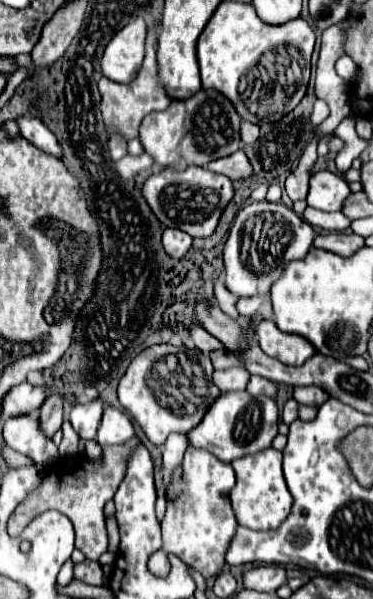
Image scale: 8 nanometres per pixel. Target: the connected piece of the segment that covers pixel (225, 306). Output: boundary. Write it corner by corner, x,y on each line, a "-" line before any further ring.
217,276
217,278
215,278
213,294
215,294
215,300
217,300
219,308
221,308
225,314
229,314
233,320
237,320
237,318
239,318
239,312
237,312
235,304
237,304
237,300
239,300
239,298
237,298
235,294
231,294
231,292
225,288
225,282
223,282
223,278
221,278
221,276

